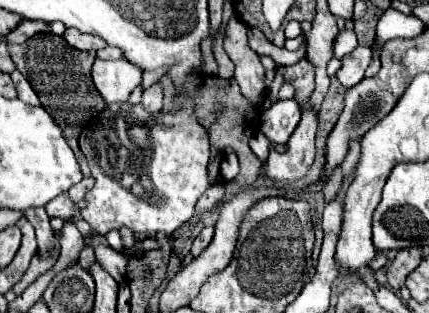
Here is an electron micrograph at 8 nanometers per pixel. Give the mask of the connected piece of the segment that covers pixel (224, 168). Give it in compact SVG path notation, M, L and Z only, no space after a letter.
M229 154L227 158L223 158L221 162L221 176L223 180L235 180L239 174L239 162L237 162L237 156L235 154Z

